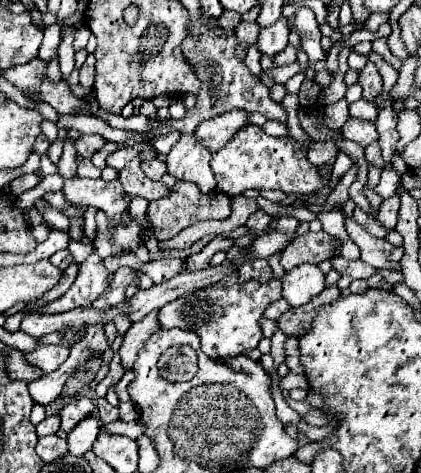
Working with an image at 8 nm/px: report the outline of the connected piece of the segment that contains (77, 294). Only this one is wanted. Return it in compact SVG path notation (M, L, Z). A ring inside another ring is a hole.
M93 253L79 265L77 280L69 288L69 294L57 298L49 306L41 308L39 312L55 314L55 312L65 312L65 310L71 310L77 306L91 306L91 302L97 300L105 292L105 288L109 286L112 278L113 274L105 268L102 259Z

